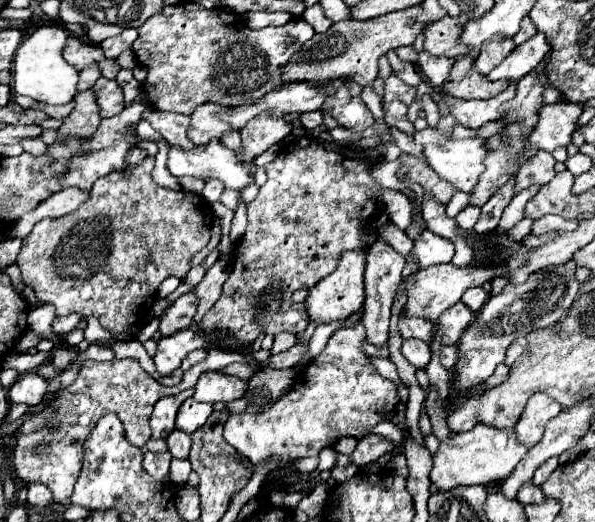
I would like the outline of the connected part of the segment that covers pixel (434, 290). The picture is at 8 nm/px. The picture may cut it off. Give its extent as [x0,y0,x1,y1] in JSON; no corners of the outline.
[395,264,505,324]

